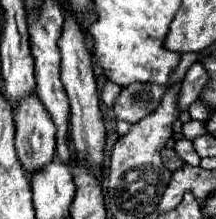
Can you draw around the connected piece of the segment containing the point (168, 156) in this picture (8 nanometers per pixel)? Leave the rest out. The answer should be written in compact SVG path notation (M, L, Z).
M164 148L160 154L162 154L162 162L164 162L164 166L166 166L170 172L176 172L178 168L184 166L184 162L178 158L178 154L176 154L172 148Z

